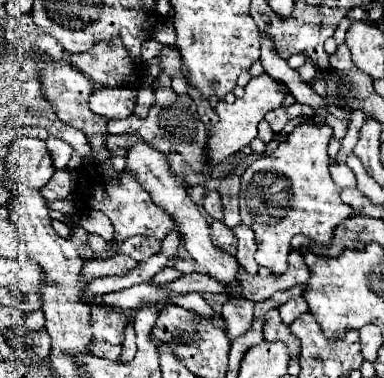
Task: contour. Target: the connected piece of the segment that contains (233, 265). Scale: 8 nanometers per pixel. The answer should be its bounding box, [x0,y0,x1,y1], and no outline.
[126,141,240,289]

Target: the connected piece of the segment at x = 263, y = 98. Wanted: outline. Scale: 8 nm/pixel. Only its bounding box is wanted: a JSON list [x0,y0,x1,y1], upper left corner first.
[206,75,286,171]

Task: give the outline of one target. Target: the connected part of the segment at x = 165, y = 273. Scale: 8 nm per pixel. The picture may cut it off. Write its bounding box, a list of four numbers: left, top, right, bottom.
[150,267,182,285]

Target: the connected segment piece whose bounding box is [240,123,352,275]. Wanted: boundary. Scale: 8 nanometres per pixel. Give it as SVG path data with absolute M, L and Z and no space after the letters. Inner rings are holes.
M322 123L322 125L300 125L296 127L288 139L284 143L278 145L278 149L274 151L274 155L270 157L258 157L244 173L242 173L242 185L240 185L240 193L244 193L240 197L240 217L242 223L248 225L254 231L254 241L256 241L256 263L262 267L272 269L274 275L284 273L288 267L288 253L290 253L290 239L298 233L304 233L308 237L312 237L316 243L320 245L330 245L334 229L340 221L344 221L346 217L352 215L350 205L346 205L340 199L342 187L338 187L332 177L330 177L330 159L328 159L328 143L332 139L332 127ZM266 195L270 195L272 199L288 199L288 209L286 207L278 207L272 205L266 199ZM258 213L288 213L280 219L276 217L268 217L268 215L258 215Z

